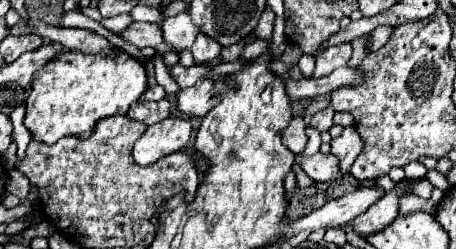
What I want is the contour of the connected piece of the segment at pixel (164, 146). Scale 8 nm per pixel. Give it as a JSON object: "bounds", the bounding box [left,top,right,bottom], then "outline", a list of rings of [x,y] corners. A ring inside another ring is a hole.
{"bounds":[133,118,191,166],"outline":[[[165,118],[145,130],[133,146],[133,158],[139,166],[157,162],[159,158],[179,152],[191,138],[191,124],[183,118]]]}

